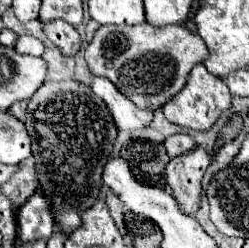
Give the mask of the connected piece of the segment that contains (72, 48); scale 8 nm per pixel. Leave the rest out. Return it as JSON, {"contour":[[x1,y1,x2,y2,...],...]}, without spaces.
{"contour":[[38,19,38,21,40,21,40,27,42,27,44,35,46,35,64,55,76,55,76,53,78,53,82,39,80,39,78,31,76,31,70,23,62,21,62,19,52,19,52,21,42,21,42,19]]}

